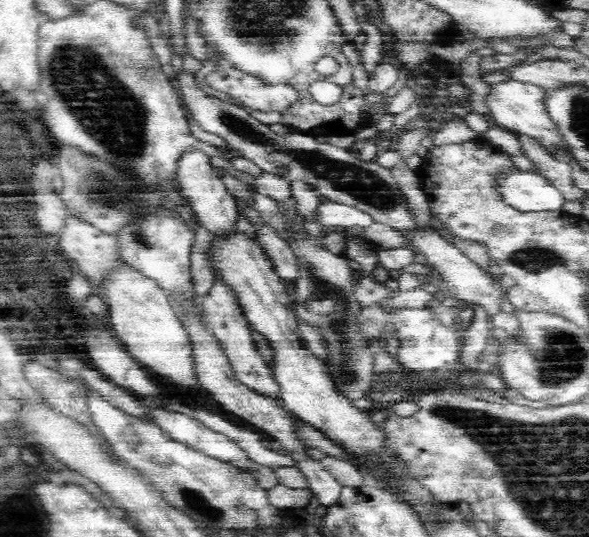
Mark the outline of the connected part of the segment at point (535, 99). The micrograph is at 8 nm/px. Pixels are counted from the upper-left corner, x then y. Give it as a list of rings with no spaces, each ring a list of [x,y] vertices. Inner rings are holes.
[[[509,80],[508,82],[494,84],[486,96],[486,102],[491,111],[490,116],[497,123],[497,126],[508,129],[513,133],[524,133],[532,136],[542,148],[550,153],[564,151],[564,153],[571,155],[572,148],[566,143],[561,127],[550,115],[547,106],[547,97],[550,94],[550,91],[538,85]]]

